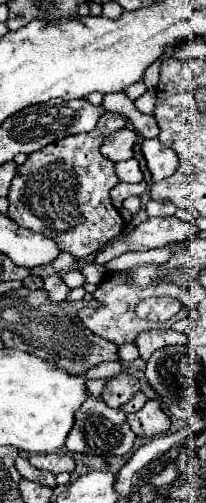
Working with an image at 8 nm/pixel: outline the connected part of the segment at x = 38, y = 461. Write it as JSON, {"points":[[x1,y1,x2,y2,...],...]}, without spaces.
{"points":[[66,451,58,453,46,453,46,455,30,455,30,463,38,469,50,471,50,473,60,473,60,471,74,471,74,459]]}

